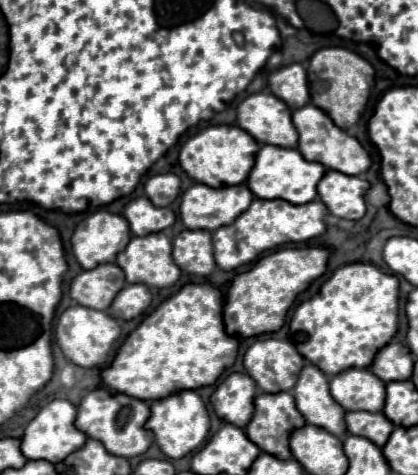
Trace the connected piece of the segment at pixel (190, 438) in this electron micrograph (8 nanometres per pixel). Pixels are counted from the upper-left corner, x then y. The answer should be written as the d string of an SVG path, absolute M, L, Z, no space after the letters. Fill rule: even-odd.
M181 390L167 398L151 402L151 418L145 428L155 434L155 442L169 458L183 458L195 448L199 448L209 434L209 412L195 390Z

